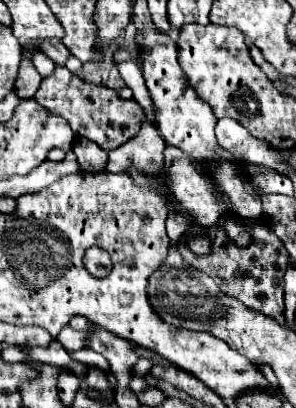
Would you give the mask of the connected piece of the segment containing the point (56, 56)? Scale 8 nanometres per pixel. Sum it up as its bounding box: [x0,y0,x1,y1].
[40,39,70,65]

